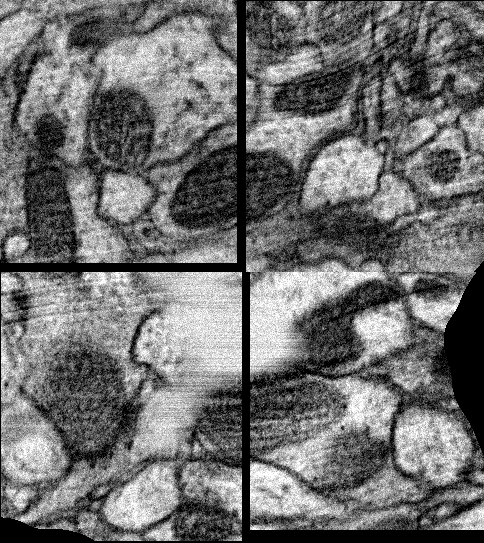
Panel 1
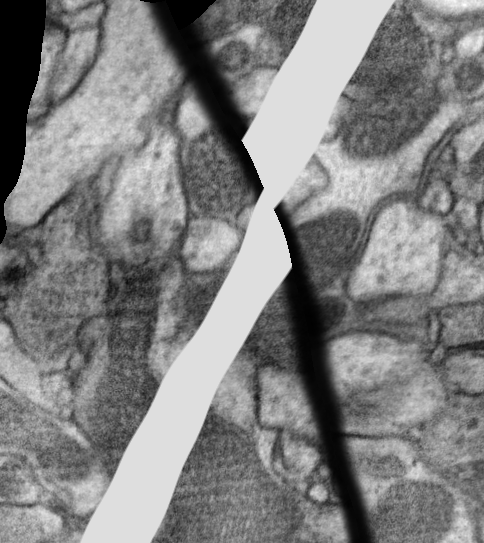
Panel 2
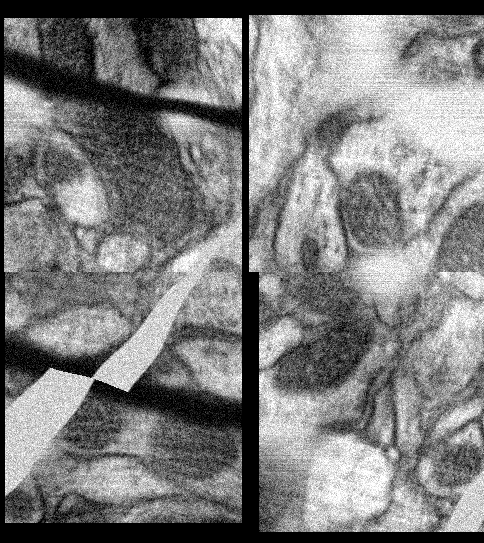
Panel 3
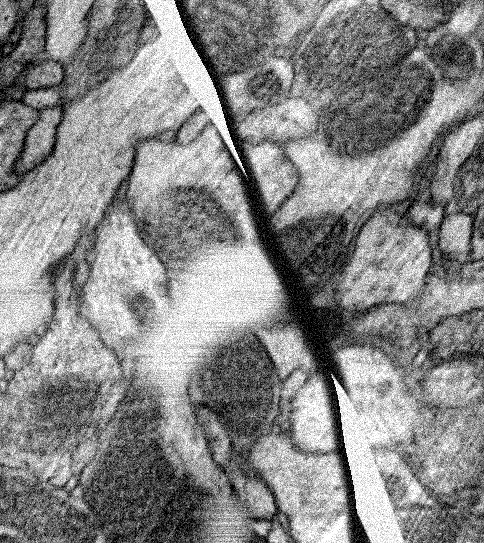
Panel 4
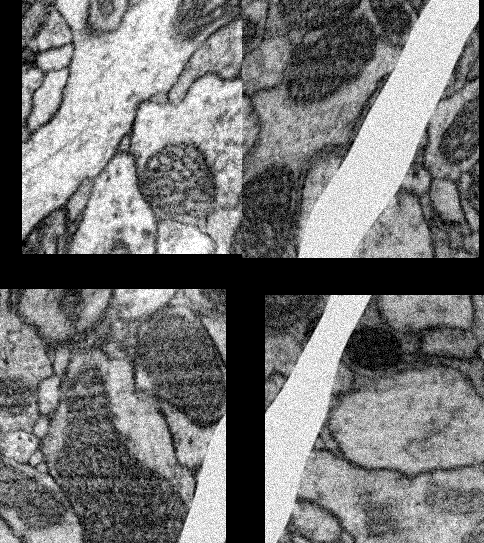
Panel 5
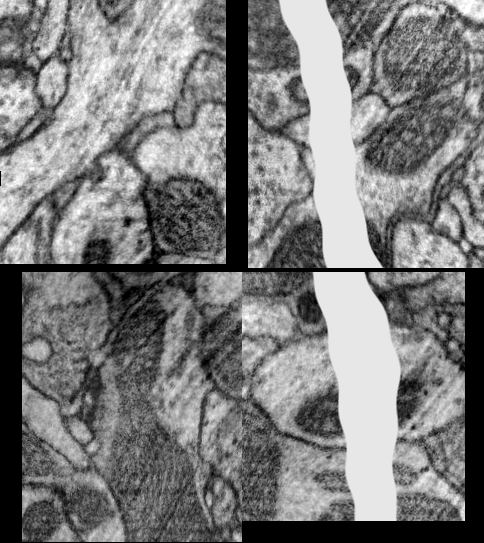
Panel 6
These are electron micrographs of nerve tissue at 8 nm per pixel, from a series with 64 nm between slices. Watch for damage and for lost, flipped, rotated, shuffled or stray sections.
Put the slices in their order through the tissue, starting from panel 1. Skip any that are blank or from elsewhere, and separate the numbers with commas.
1, 3, 6, 2, 5, 4

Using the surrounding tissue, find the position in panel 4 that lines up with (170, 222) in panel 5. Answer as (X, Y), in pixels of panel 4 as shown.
(181, 271)

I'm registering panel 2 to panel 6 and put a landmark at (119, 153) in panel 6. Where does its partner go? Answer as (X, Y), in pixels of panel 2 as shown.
(162, 113)

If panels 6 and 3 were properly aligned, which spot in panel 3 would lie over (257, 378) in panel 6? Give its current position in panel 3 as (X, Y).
(232, 100)

